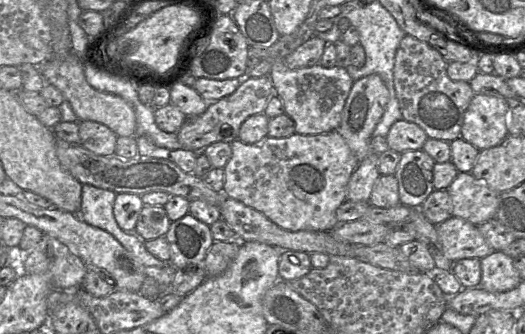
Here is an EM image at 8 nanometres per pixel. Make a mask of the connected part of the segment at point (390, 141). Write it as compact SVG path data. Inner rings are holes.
M405 119L396 121L386 136L388 148L398 153L421 150L427 139L420 126Z

